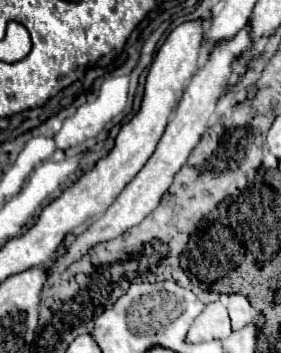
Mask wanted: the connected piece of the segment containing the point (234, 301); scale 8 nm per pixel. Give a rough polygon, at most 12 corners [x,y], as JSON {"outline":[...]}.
{"outline":[[228,295],[232,331],[252,323],[252,307],[244,295]]}

